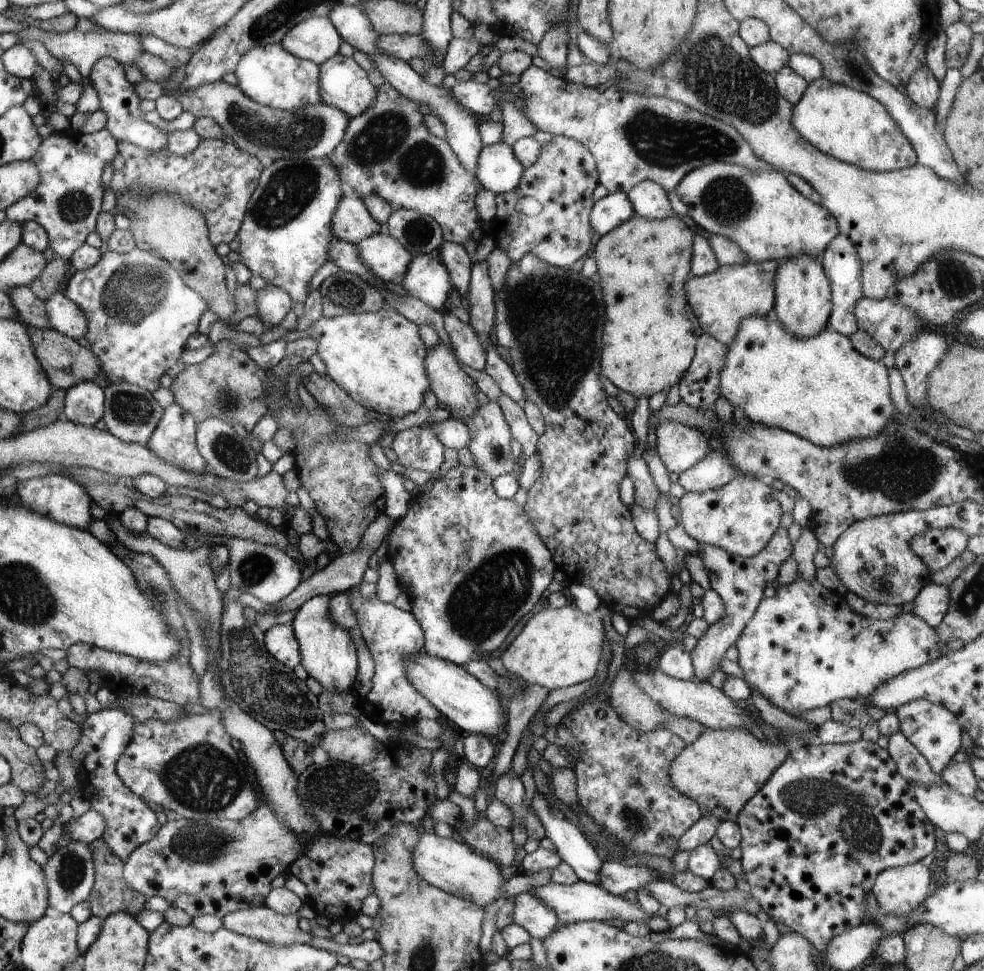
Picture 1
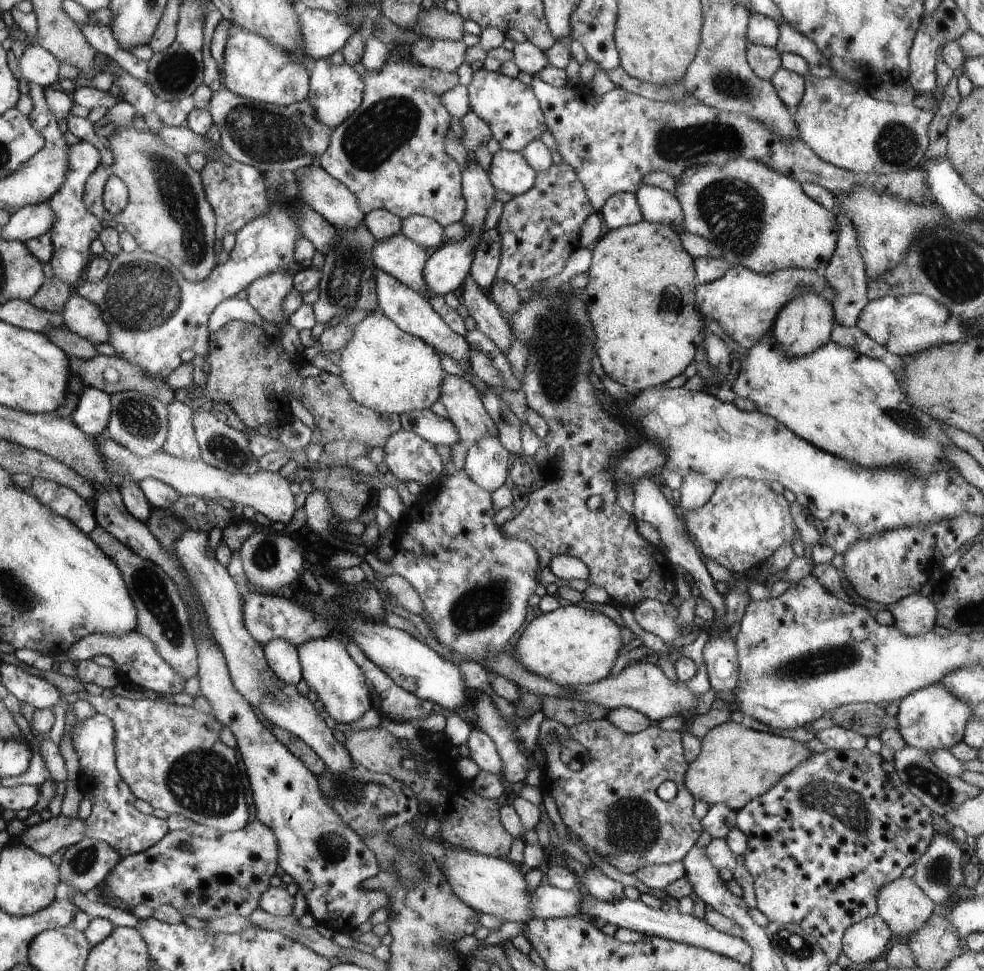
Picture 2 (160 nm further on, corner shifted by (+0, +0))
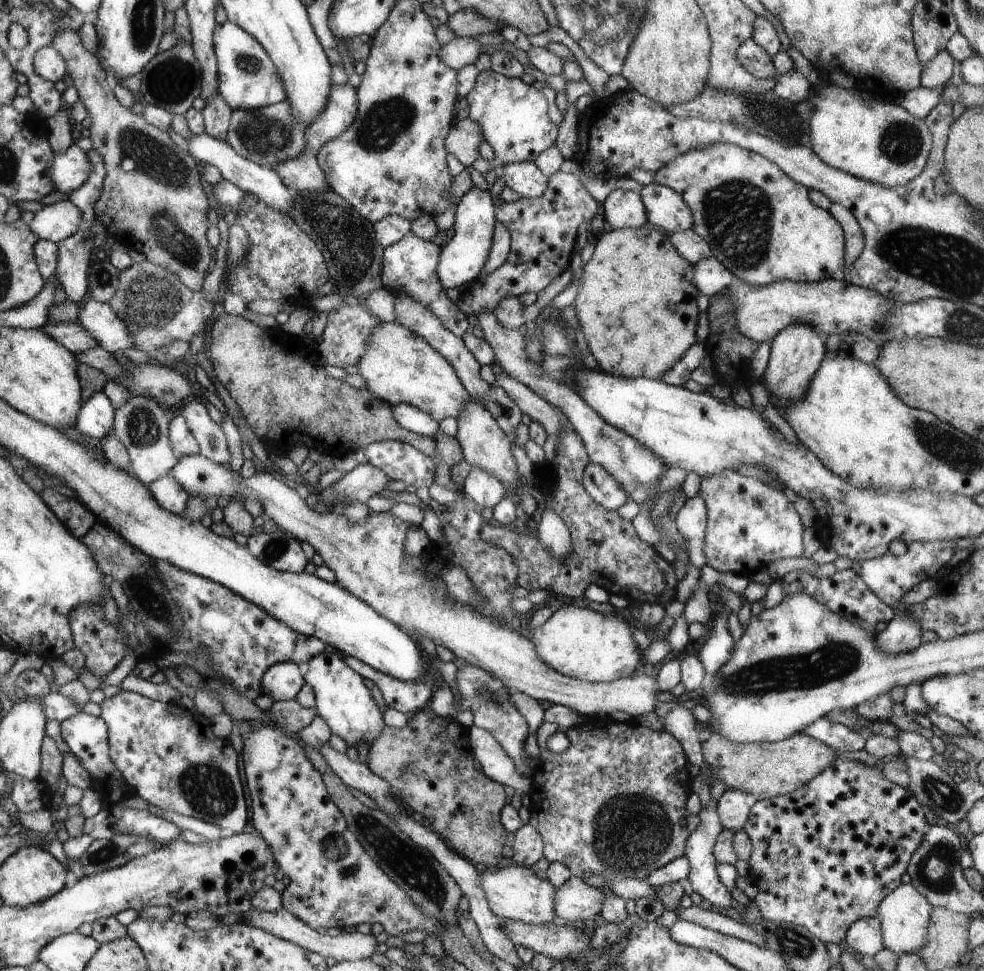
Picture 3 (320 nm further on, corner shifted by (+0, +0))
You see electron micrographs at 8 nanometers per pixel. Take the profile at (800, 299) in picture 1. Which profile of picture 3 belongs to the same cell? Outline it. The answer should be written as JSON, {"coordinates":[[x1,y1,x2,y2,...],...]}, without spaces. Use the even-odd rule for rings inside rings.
{"coordinates":[[792,323,783,328,772,340,771,353,767,368,763,373,766,390,778,399,796,401,805,397,809,383,826,358,825,339,812,325]]}

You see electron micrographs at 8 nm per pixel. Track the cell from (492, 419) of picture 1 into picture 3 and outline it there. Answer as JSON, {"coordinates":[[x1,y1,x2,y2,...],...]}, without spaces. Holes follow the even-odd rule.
{"coordinates":[[472,466,470,474,465,478,462,492,474,500,480,508,488,510,493,510,504,497,508,496,499,478]]}

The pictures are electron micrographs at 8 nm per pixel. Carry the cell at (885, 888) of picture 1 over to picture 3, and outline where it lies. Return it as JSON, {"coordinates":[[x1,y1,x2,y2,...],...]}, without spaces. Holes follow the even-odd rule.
{"coordinates":[[902,883,897,886,878,905,877,919,881,924,883,948,888,948,896,954,916,953,927,944,927,926,931,919,933,906,925,896,922,896,912,883]]}

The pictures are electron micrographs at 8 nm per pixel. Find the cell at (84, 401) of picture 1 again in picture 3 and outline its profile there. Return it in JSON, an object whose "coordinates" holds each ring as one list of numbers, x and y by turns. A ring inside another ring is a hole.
{"coordinates":[[100,391,83,402,76,419,75,429,80,434,101,440,112,432,114,419,115,408,108,397]]}

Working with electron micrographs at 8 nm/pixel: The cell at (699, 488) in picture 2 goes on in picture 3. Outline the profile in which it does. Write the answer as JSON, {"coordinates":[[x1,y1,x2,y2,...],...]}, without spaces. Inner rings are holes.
{"coordinates":[[700,495,686,499,679,508,675,524,684,539,685,551,689,556,688,562,702,568,707,564,705,553,707,508]]}

